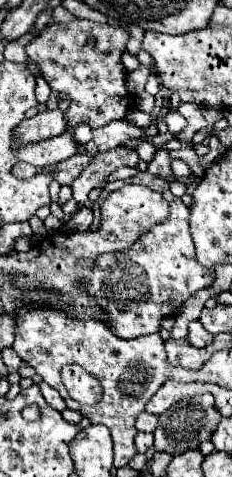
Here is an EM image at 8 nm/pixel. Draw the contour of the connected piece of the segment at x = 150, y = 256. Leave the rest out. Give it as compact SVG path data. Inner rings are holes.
M139 172L139 174L135 174L133 178L127 178L127 180L117 180L117 182L135 182L135 184L143 184L143 186L147 186L148 188L153 189L154 191L157 191L157 192L160 192L160 190L162 190L162 195L165 196L165 200L169 202L169 210L171 210L171 214L169 214L169 218L167 218L165 222L161 222L161 224L155 224L155 226L153 226L151 230L147 230L145 234L141 234L141 236L139 236L139 240L137 240L137 242L135 242L135 244L133 244L133 246L131 246L129 250L123 250L123 252L111 252L111 254L101 254L101 256L105 256L105 258L103 258L105 262L101 262L101 264L103 264L103 268L101 268L101 266L95 266L95 270L93 270L93 274L91 274L91 278L89 278L87 282L85 282L85 290L87 290L87 294L89 294L89 296L93 296L93 298L97 300L97 304L99 304L99 306L101 306L101 308L103 308L103 310L105 310L105 312L107 312L107 314L111 316L111 320L101 320L101 322L103 322L103 324L105 324L107 328L111 328L111 330L113 330L113 334L117 334L117 336L121 336L121 338L125 338L125 340L129 340L129 338L137 338L137 336L143 336L143 334L151 334L151 332L159 332L159 328L161 328L161 320L163 320L163 318L167 318L167 316L175 316L175 314L179 312L179 308L183 306L183 302L185 302L185 300L187 300L189 296L193 296L193 294L195 294L197 290L201 290L201 288L205 288L205 286L209 286L209 284L213 282L213 272L209 272L207 268L201 268L201 264L199 264L199 262L195 260L195 248L193 248L193 238L189 236L189 208L187 208L187 206L185 206L185 204L181 202L181 198L177 198L177 196L173 196L173 194L169 192L169 182L167 182L167 180L163 180L163 178L159 178L159 176L153 176L153 174L149 174L149 172ZM145 286L147 286L147 288L150 288L150 293L152 295L153 300L151 300L151 296L149 296L149 300L145 300L145 298L143 298L143 296L145 296L145 294L143 294L143 290L145 290ZM127 300L133 300L133 302L128 303L130 304L130 307L128 310L121 312L121 306L123 306L123 302L127 302Z

